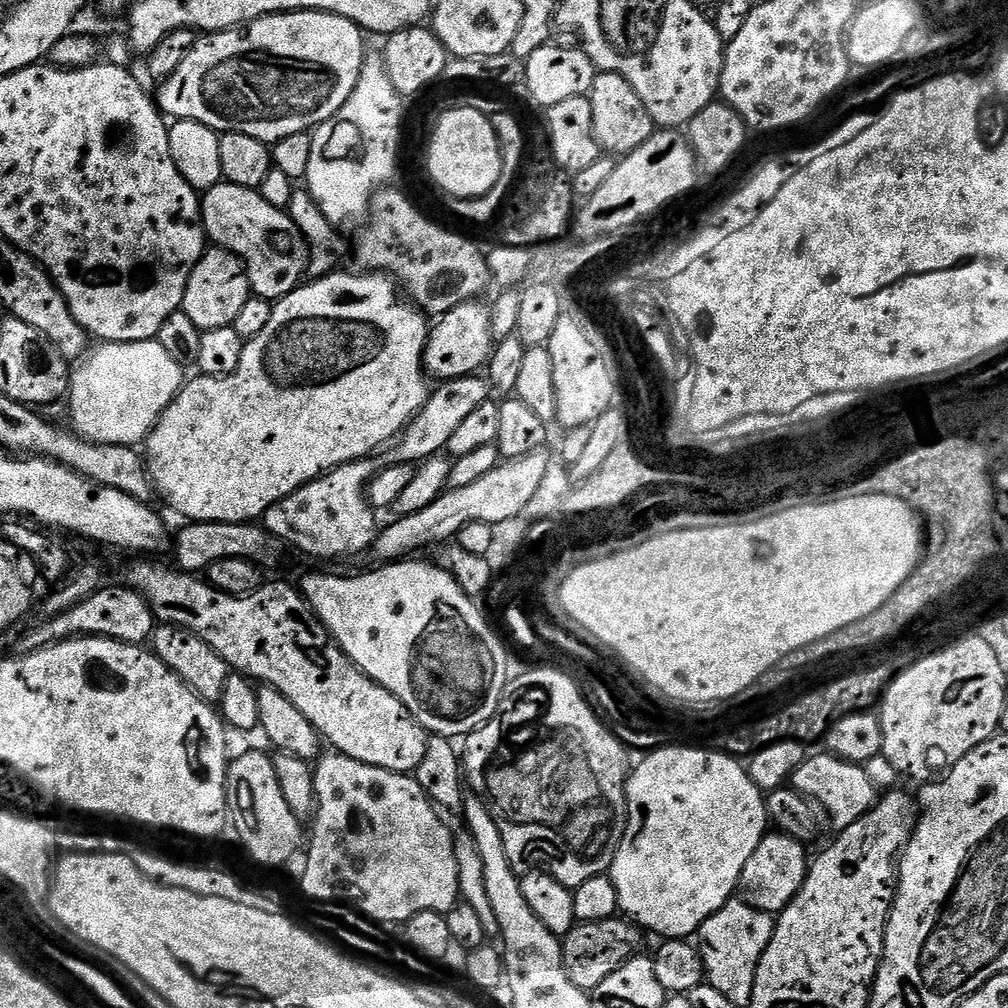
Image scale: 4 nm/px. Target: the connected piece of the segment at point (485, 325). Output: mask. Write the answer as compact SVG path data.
M475 300L459 304L442 316L429 331L424 347L424 368L431 379L436 378L438 382L456 380L475 375L487 365L496 343L491 336L491 309L480 303Z

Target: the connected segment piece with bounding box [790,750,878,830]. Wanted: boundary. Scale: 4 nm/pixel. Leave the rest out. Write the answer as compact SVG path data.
M821 750L817 756L809 755L798 766L790 781L791 787L816 801L826 813L827 819L836 830L849 828L858 818L872 809L878 799L878 789L870 780L870 774L859 764L851 764L842 758Z

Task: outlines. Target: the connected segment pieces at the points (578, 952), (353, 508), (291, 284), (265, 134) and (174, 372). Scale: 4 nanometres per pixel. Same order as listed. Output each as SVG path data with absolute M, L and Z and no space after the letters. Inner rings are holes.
M624 918L576 923L562 938L564 965L570 982L574 982L574 986L578 986L583 992L593 992L602 978L610 978L614 970L618 970L631 956L641 951L640 935L641 929Z
M372 458L351 460L303 484L270 506L266 513L268 531L285 545L293 544L298 551L317 556L320 560L340 560L343 556L367 553L378 531L377 513L367 494L368 486L378 471L378 464L374 461Z
M221 182L203 193L200 202L200 218L207 239L217 248L225 248L244 264L248 271L248 286L255 295L273 302L289 296L300 287L308 270L308 241L300 233L300 228L283 208L275 208L254 188L243 188L237 184Z
M311 10L277 12L274 16L263 16L257 20L250 20L246 26L228 28L224 32L210 32L197 39L196 44L182 58L181 65L159 85L158 107L165 117L171 118L173 121L193 120L194 122L202 122L202 126L210 126L221 134L226 132L250 134L250 138L258 138L264 144L271 146L290 134L312 132L322 122L331 120L338 115L346 102L346 98L350 98L350 94L354 94L354 90L358 86L358 78L362 74L366 55L364 39L366 39L365 33L352 20L335 16L332 12L314 12Z
M159 339L138 342L101 343L79 361L80 369L70 376L70 424L79 435L95 444L126 444L140 446L148 439L158 418L170 406L185 383L185 369L161 346Z

